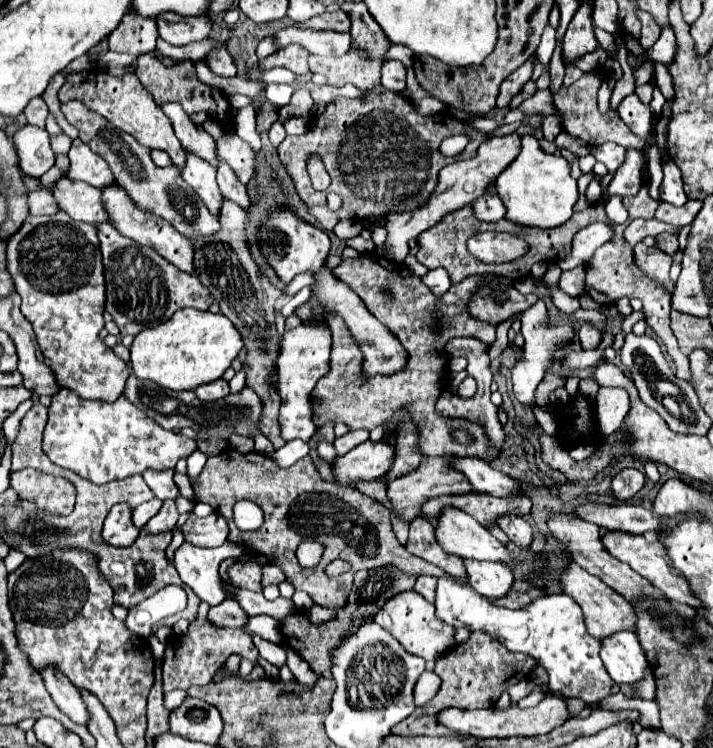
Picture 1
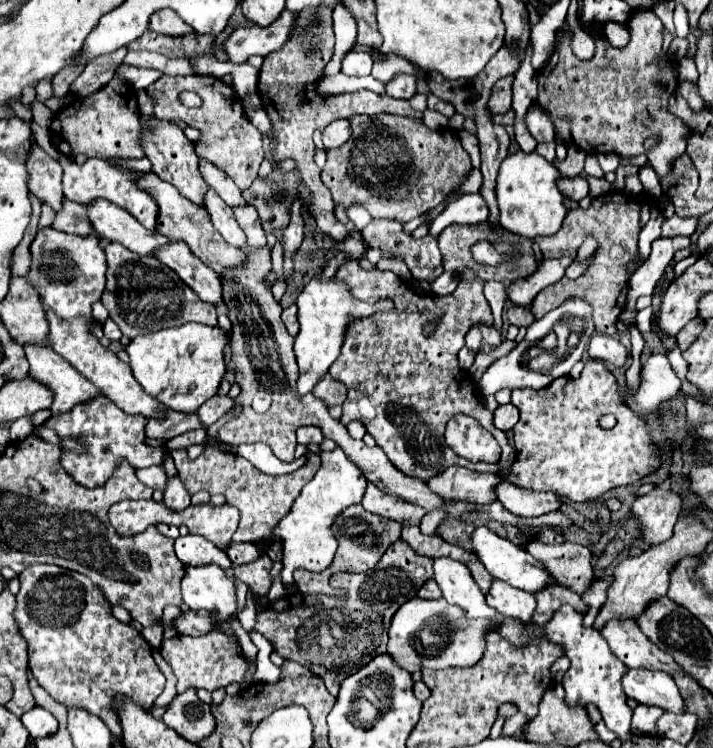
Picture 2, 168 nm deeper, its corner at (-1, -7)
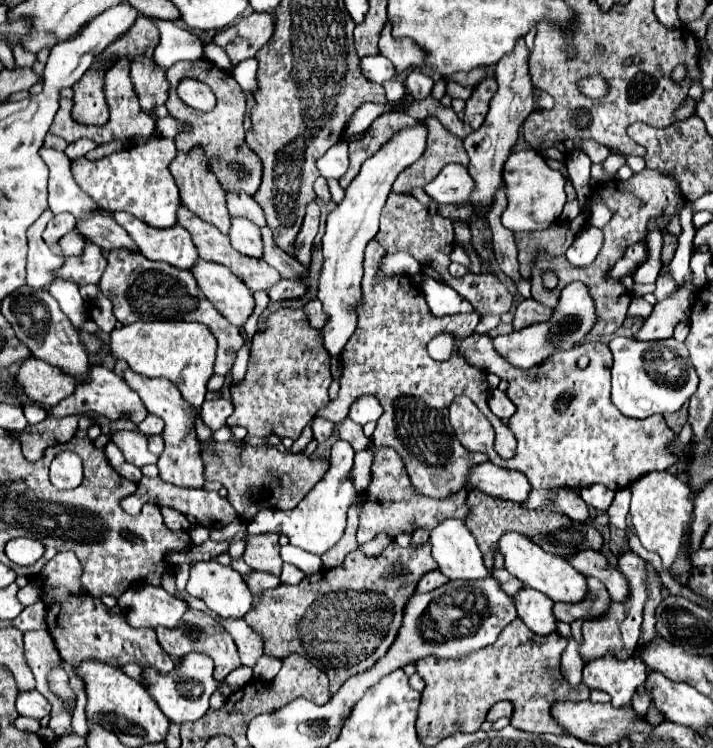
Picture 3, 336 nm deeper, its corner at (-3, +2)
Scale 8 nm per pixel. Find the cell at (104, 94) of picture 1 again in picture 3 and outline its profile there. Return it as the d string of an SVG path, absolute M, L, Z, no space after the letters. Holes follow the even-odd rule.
M200 149L190 151L188 155L178 153L176 159L170 165L170 173L180 189L180 199L182 205L192 211L194 215L198 215L200 219L216 225L224 235L228 235L228 227L230 227L230 215L228 215L228 207L226 207L226 193L220 187L216 175L212 175L212 171L208 169L208 165L204 163L204 153Z

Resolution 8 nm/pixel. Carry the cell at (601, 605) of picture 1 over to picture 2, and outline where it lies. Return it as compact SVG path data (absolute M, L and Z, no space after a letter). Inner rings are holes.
M610 620L600 634L608 642L610 650L628 668L664 670L668 674L680 672L680 666L674 662L674 658L650 642L634 620Z

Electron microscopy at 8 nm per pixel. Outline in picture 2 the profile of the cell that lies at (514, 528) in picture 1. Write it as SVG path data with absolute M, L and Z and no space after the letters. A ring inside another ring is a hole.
M532 540L526 544L526 552L530 552L560 586L570 588L572 592L582 594L588 584L594 580L592 570L592 552L586 546L564 542L558 546L542 544L540 540Z

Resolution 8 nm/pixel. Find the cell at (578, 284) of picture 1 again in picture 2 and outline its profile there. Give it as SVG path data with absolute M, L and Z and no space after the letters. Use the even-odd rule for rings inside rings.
M588 238L584 244L578 249L575 261L583 262L585 259L589 258L598 248L598 242L594 238Z

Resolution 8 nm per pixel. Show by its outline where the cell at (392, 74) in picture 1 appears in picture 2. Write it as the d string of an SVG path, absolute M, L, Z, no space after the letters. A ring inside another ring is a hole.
M394 76L394 80L386 82L386 94L392 98L404 98L416 94L416 78L414 76Z

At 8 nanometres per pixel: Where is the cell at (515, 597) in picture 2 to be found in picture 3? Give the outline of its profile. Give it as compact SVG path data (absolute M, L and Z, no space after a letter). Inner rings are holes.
M524 587L516 597L516 609L518 609L518 617L538 635L550 635L556 633L556 623L558 619L554 617L554 601L548 599L544 593L540 591L532 591L528 587Z

